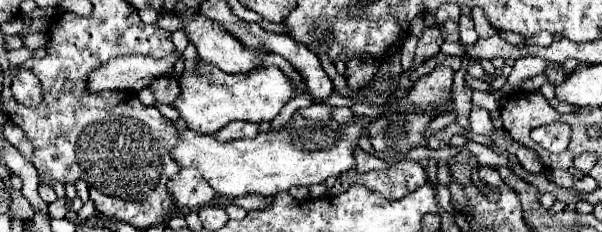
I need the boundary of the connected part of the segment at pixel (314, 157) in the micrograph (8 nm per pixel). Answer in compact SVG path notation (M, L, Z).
M294 114L292 120L280 130L260 132L256 138L236 142L218 142L214 136L184 130L180 132L180 140L172 150L172 158L182 168L198 168L208 184L222 196L276 196L278 192L286 192L292 186L322 184L330 176L340 178L340 174L354 170L354 152L358 150L360 134L370 134L370 124L372 118L354 116L350 124L340 124L332 128L332 122L314 122Z

